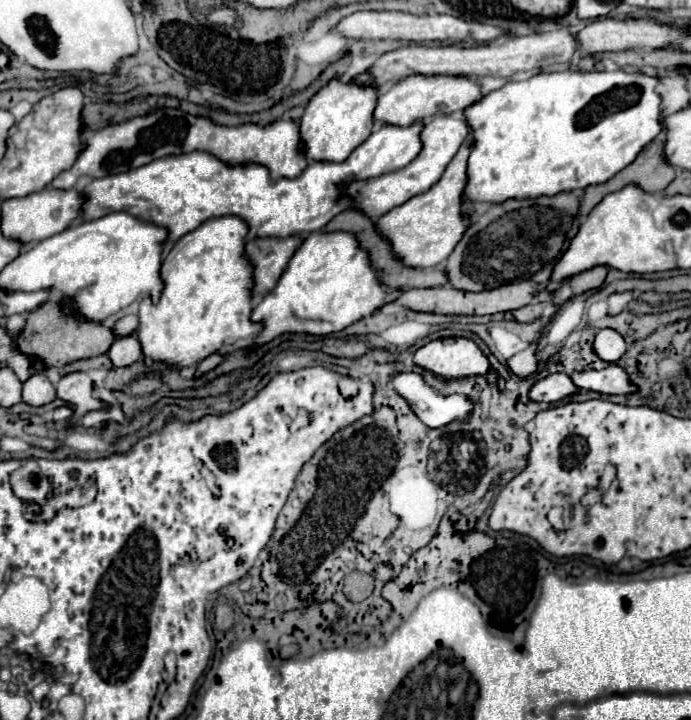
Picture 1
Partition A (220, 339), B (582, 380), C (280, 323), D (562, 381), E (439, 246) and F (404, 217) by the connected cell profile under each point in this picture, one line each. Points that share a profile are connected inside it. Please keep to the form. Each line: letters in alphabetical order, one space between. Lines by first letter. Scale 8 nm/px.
A
B
C
D
E F

